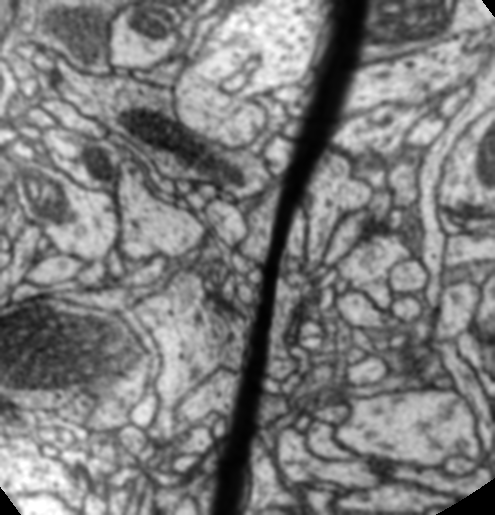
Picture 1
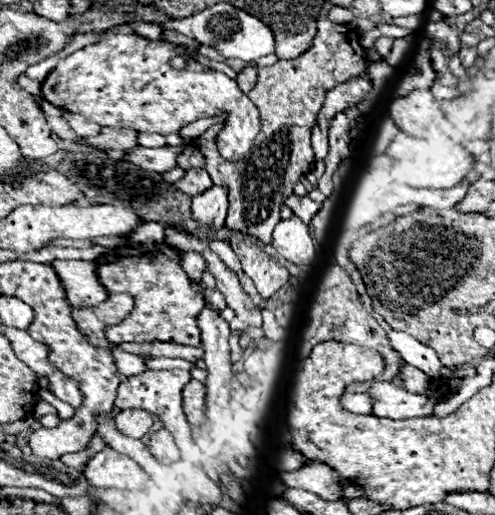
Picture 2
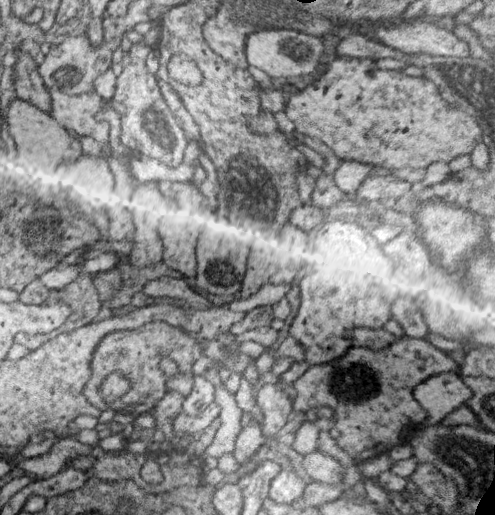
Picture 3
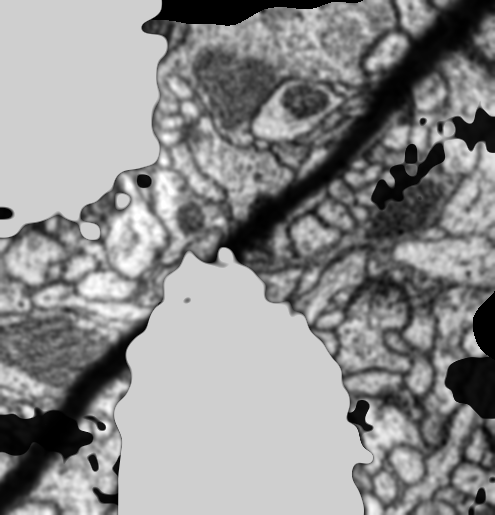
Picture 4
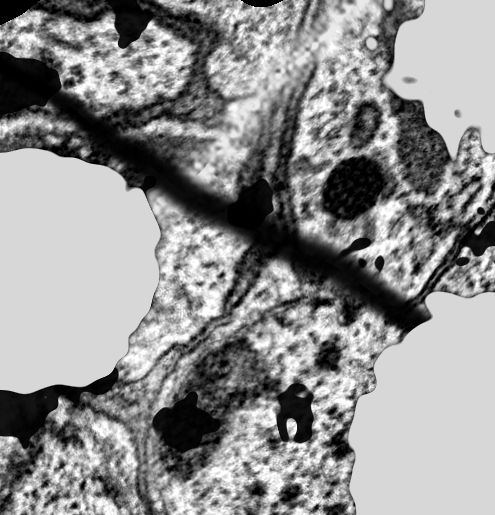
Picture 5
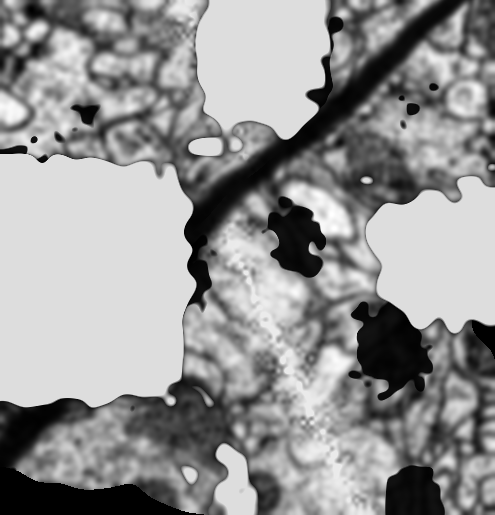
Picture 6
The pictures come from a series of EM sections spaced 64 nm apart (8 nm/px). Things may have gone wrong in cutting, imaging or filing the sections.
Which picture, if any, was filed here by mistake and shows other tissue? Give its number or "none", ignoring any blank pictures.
5

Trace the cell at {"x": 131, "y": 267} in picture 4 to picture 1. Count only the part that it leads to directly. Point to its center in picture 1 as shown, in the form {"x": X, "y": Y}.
{"x": 85, "y": 223}

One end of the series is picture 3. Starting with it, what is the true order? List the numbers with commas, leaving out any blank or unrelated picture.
3, 6, 2, 4, 1

